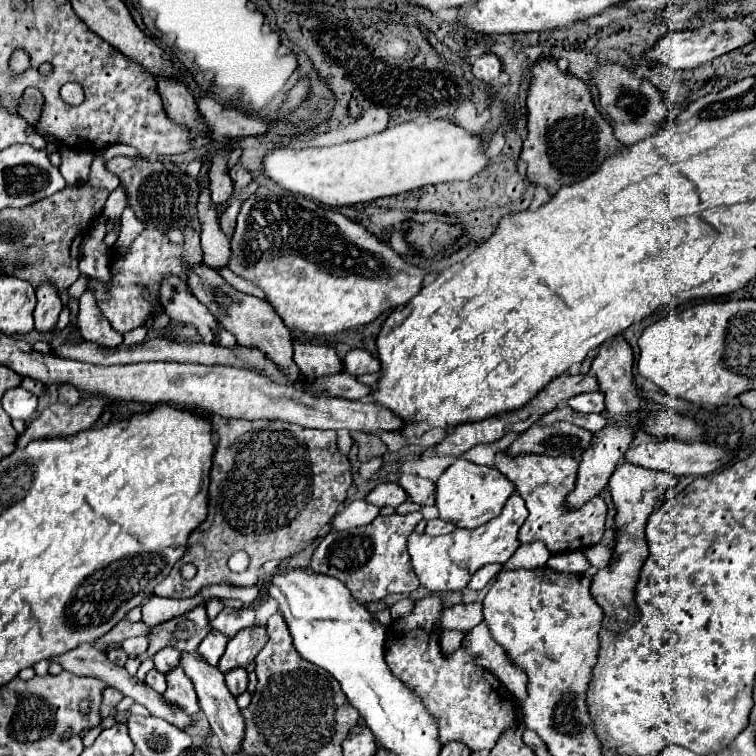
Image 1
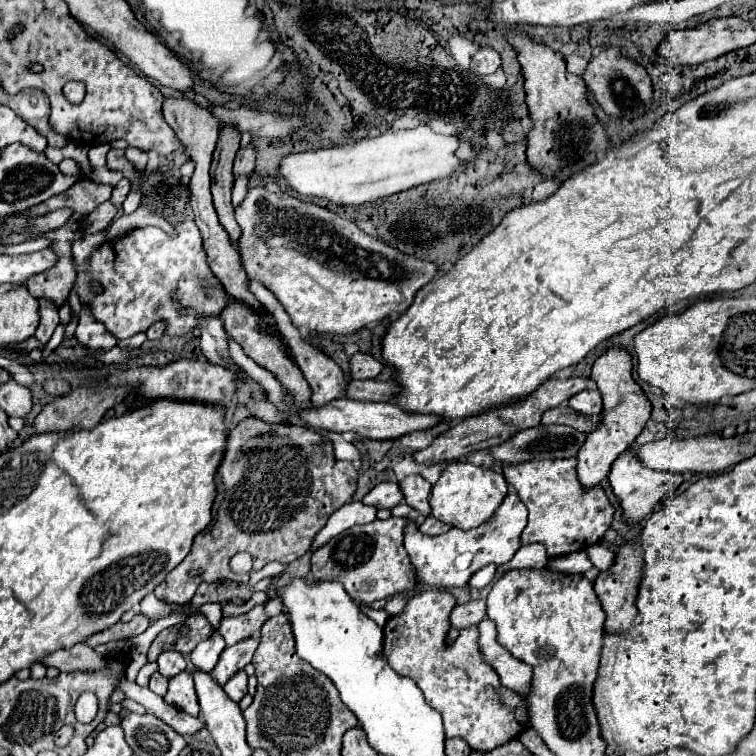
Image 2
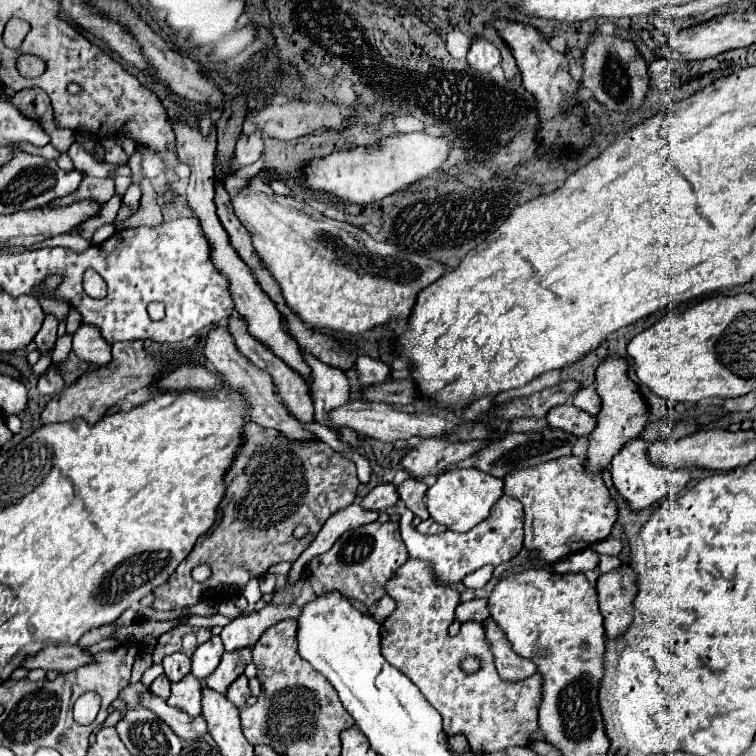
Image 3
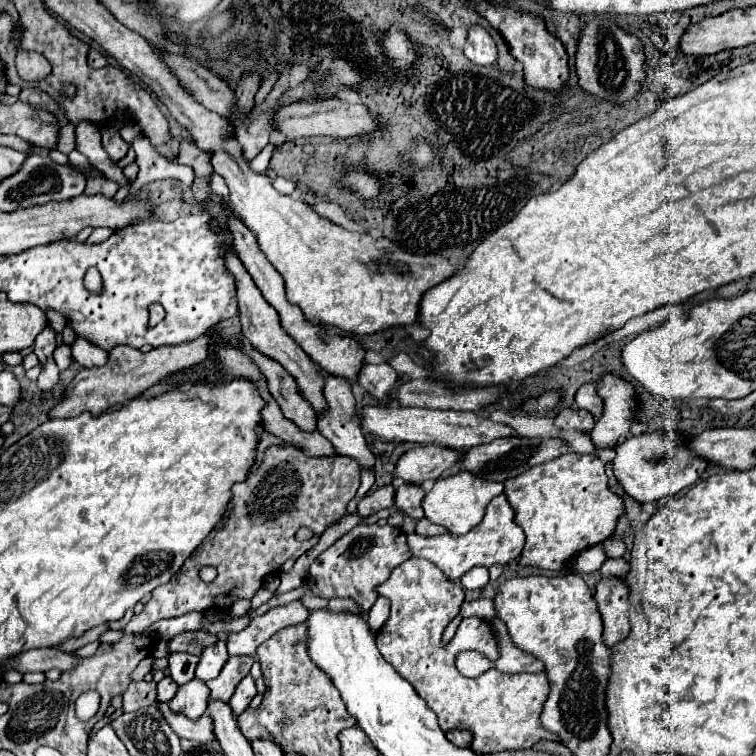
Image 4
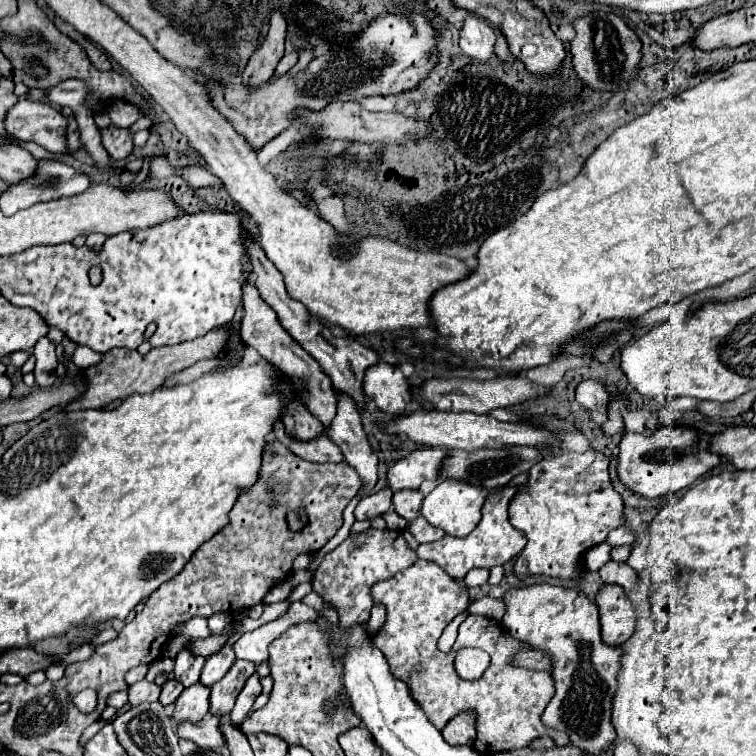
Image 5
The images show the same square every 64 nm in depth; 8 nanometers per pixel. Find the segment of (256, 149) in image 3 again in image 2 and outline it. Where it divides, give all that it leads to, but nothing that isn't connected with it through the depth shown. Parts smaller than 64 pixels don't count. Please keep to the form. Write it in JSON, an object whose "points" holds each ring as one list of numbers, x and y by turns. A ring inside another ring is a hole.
{"points":[[252,146,240,148,234,160,234,176,250,176,254,170,254,150]]}

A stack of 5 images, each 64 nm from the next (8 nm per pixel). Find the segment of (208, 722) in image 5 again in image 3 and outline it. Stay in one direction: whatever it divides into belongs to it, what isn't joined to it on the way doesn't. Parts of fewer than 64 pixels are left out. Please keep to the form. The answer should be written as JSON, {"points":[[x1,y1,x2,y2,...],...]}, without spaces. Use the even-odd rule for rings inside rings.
{"points":[[142,692,140,694,140,704,144,708,152,710,162,722,166,722,184,740,198,740,200,736,204,736,208,732,204,716,190,718,186,712,168,706,166,700,162,700,160,696,156,696,152,692]]}

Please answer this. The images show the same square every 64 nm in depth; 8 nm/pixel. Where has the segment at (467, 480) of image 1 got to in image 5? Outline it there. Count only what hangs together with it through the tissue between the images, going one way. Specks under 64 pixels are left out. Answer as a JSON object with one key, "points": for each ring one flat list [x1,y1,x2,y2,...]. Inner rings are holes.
{"points":[[442,480,422,502,422,510,420,514,432,524,432,526,440,526,446,534,450,536,458,536,464,538,466,534,470,534,480,518,482,518,482,502,488,498,488,494,492,494,494,490,488,488,474,488,474,484,462,482,462,480]]}

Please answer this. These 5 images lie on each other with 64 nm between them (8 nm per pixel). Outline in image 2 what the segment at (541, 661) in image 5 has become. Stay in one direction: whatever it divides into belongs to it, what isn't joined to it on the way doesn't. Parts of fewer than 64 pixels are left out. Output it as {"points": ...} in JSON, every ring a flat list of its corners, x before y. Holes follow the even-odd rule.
{"points":[[484,618,478,624,478,630,480,630,478,648,482,658,496,670,496,674,500,676,500,682,506,688,512,688,520,696,526,696,530,692,532,668,516,660,504,646,496,642,496,628,488,618]]}

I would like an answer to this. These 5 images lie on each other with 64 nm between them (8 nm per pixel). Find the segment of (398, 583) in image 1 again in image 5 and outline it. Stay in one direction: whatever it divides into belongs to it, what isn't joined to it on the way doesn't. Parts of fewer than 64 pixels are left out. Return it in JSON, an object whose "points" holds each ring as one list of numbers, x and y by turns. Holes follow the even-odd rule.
{"points":[[368,528,360,534,350,534,342,544,338,544,322,558,318,570,312,576,312,590,324,600,338,606,340,624,344,624,344,628,352,624,366,624,370,618,370,608,374,604,370,594,372,584,392,578,396,572,414,564,416,558,416,552,408,546,402,532,388,528]]}

